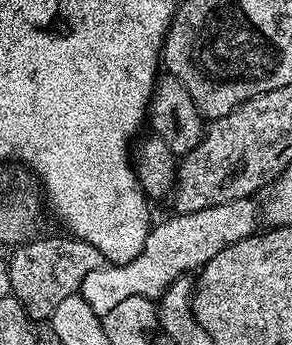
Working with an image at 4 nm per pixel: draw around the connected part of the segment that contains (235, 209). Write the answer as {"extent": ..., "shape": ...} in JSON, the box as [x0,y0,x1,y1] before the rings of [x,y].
{"extent":[78,197,257,317],"shape":[[[252,197],[239,199],[226,205],[214,205],[210,209],[198,209],[194,213],[176,213],[173,219],[165,223],[157,222],[146,237],[146,245],[138,257],[125,263],[105,265],[99,271],[90,273],[90,277],[82,281],[78,293],[89,303],[94,313],[101,317],[128,297],[159,300],[175,279],[199,272],[201,267],[218,257],[222,249],[242,241],[257,230],[256,201]]]}

